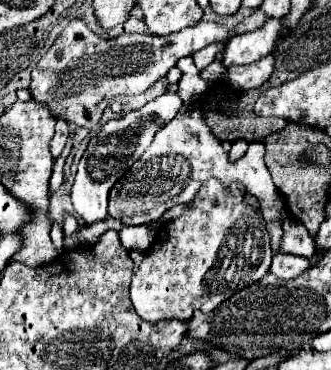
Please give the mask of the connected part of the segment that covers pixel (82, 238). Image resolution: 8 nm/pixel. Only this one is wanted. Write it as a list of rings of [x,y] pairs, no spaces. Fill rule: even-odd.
[[[105,219],[89,227],[84,226],[74,234],[64,237],[64,249],[71,250],[71,248],[80,244],[95,244],[101,234],[107,230],[113,229],[119,232],[123,227],[124,224],[117,219]]]

